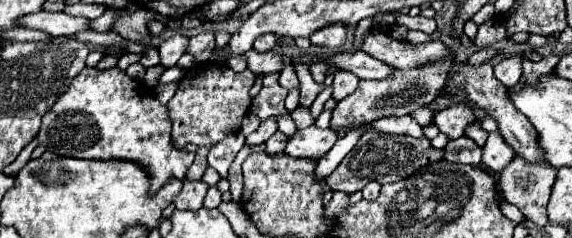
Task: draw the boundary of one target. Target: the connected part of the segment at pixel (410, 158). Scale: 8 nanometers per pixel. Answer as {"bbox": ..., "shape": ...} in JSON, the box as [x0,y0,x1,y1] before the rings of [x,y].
{"bbox":[326,132,444,194],"shape":[[[364,132],[364,136],[358,140],[358,144],[346,154],[346,158],[340,162],[340,166],[326,178],[326,184],[330,186],[330,190],[342,190],[346,194],[352,194],[352,192],[358,192],[362,190],[368,182],[378,182],[378,184],[390,184],[390,182],[398,182],[402,178],[408,178],[410,174],[414,174],[416,170],[424,168],[424,166],[430,166],[434,164],[436,160],[442,160],[444,158],[444,150],[436,150],[430,140],[426,136],[422,138],[412,138],[412,136],[398,136],[398,134],[378,134],[378,132]]]}

